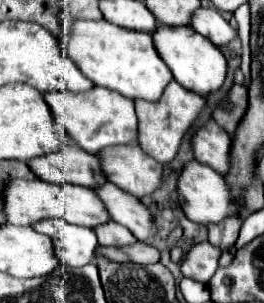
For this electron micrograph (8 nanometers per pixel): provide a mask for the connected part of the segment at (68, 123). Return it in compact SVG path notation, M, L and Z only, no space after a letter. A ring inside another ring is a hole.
M93 86L89 92L43 92L43 100L51 108L57 126L63 126L69 138L85 152L101 152L115 144L137 144L137 116L131 98L123 98L115 90Z

